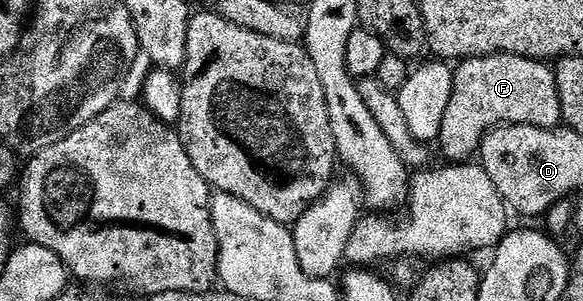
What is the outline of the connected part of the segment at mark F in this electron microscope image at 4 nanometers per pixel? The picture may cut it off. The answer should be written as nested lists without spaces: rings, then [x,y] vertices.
[[[483,55],[480,59],[465,59],[454,68],[453,97],[449,97],[449,109],[445,109],[445,121],[437,147],[443,150],[448,164],[466,164],[476,158],[483,138],[494,127],[549,127],[560,126],[563,114],[561,101],[557,93],[555,72],[546,62],[537,59],[526,59],[520,55]]]

